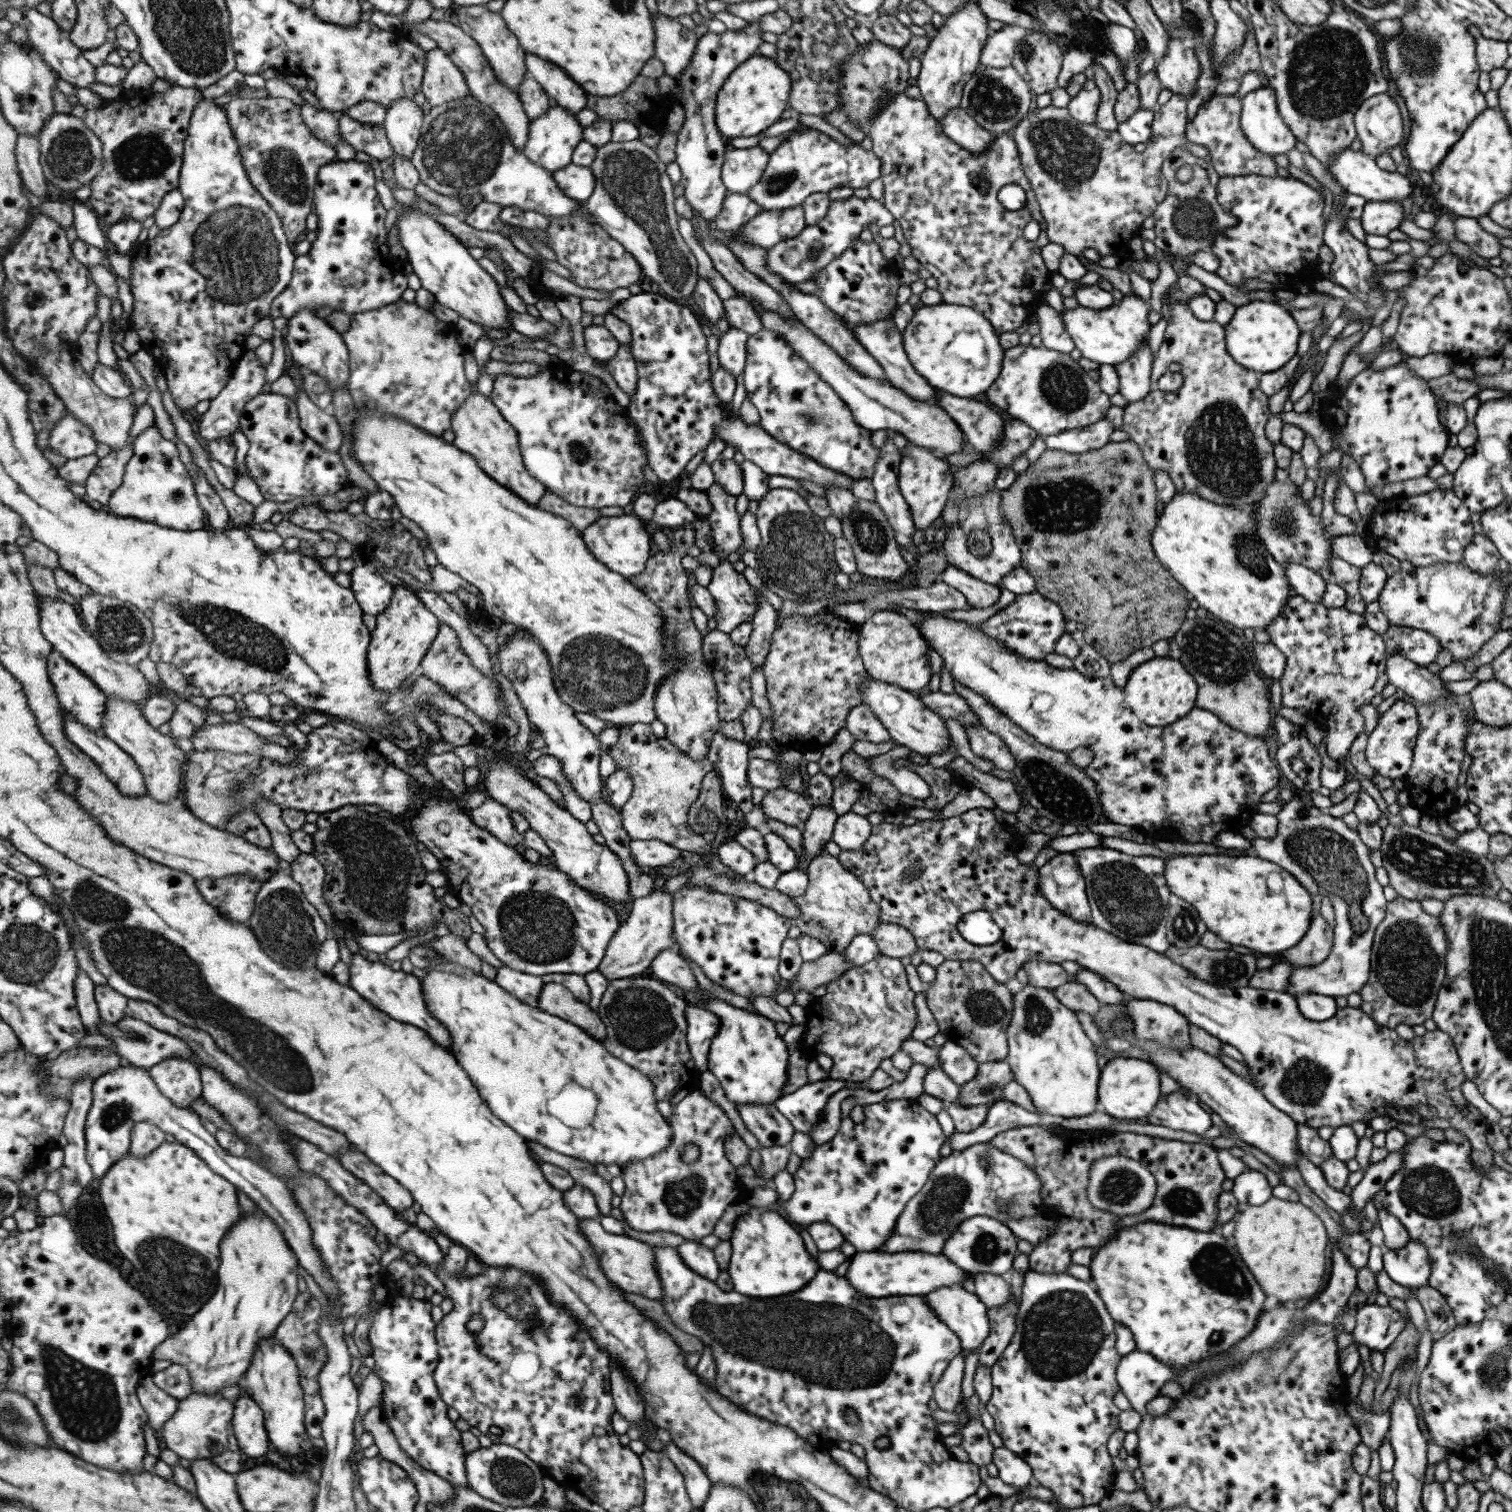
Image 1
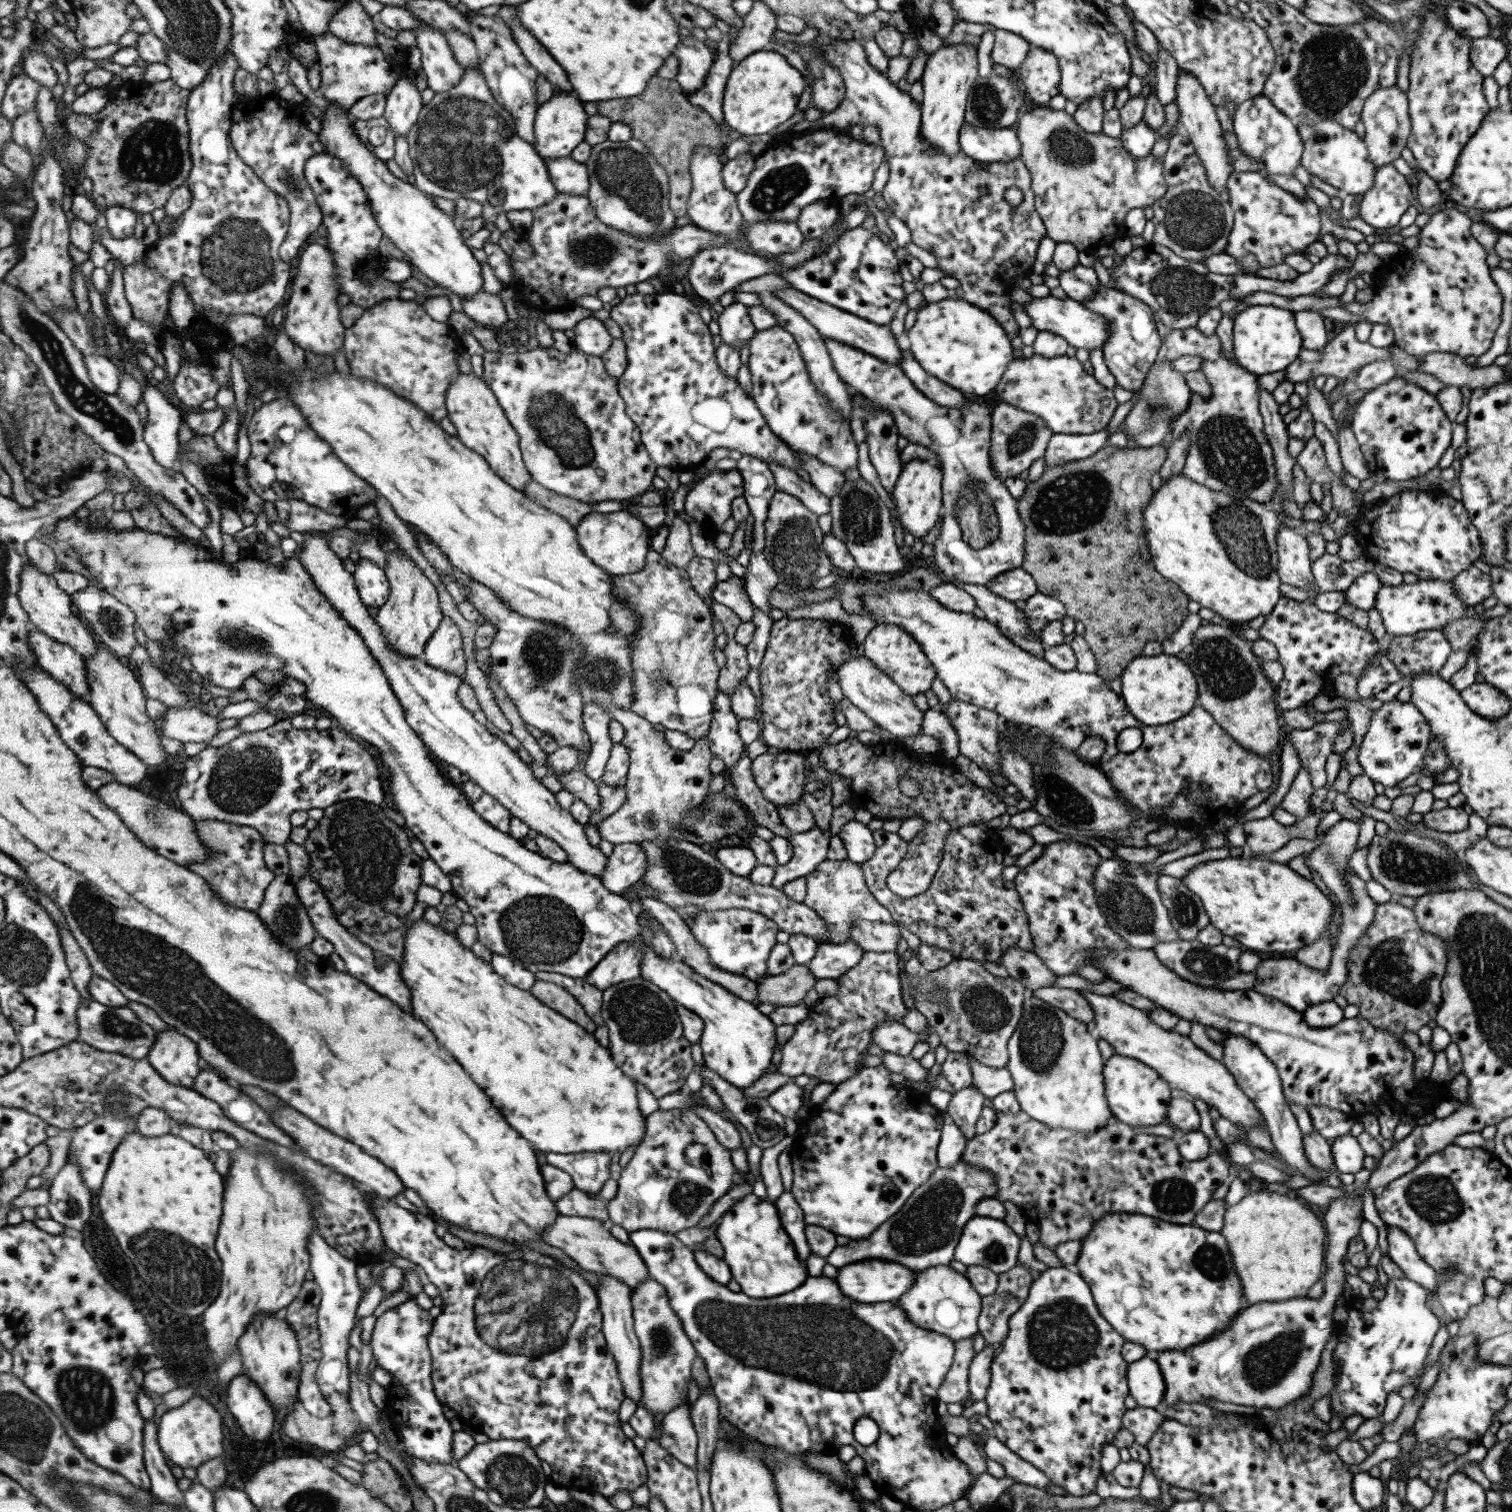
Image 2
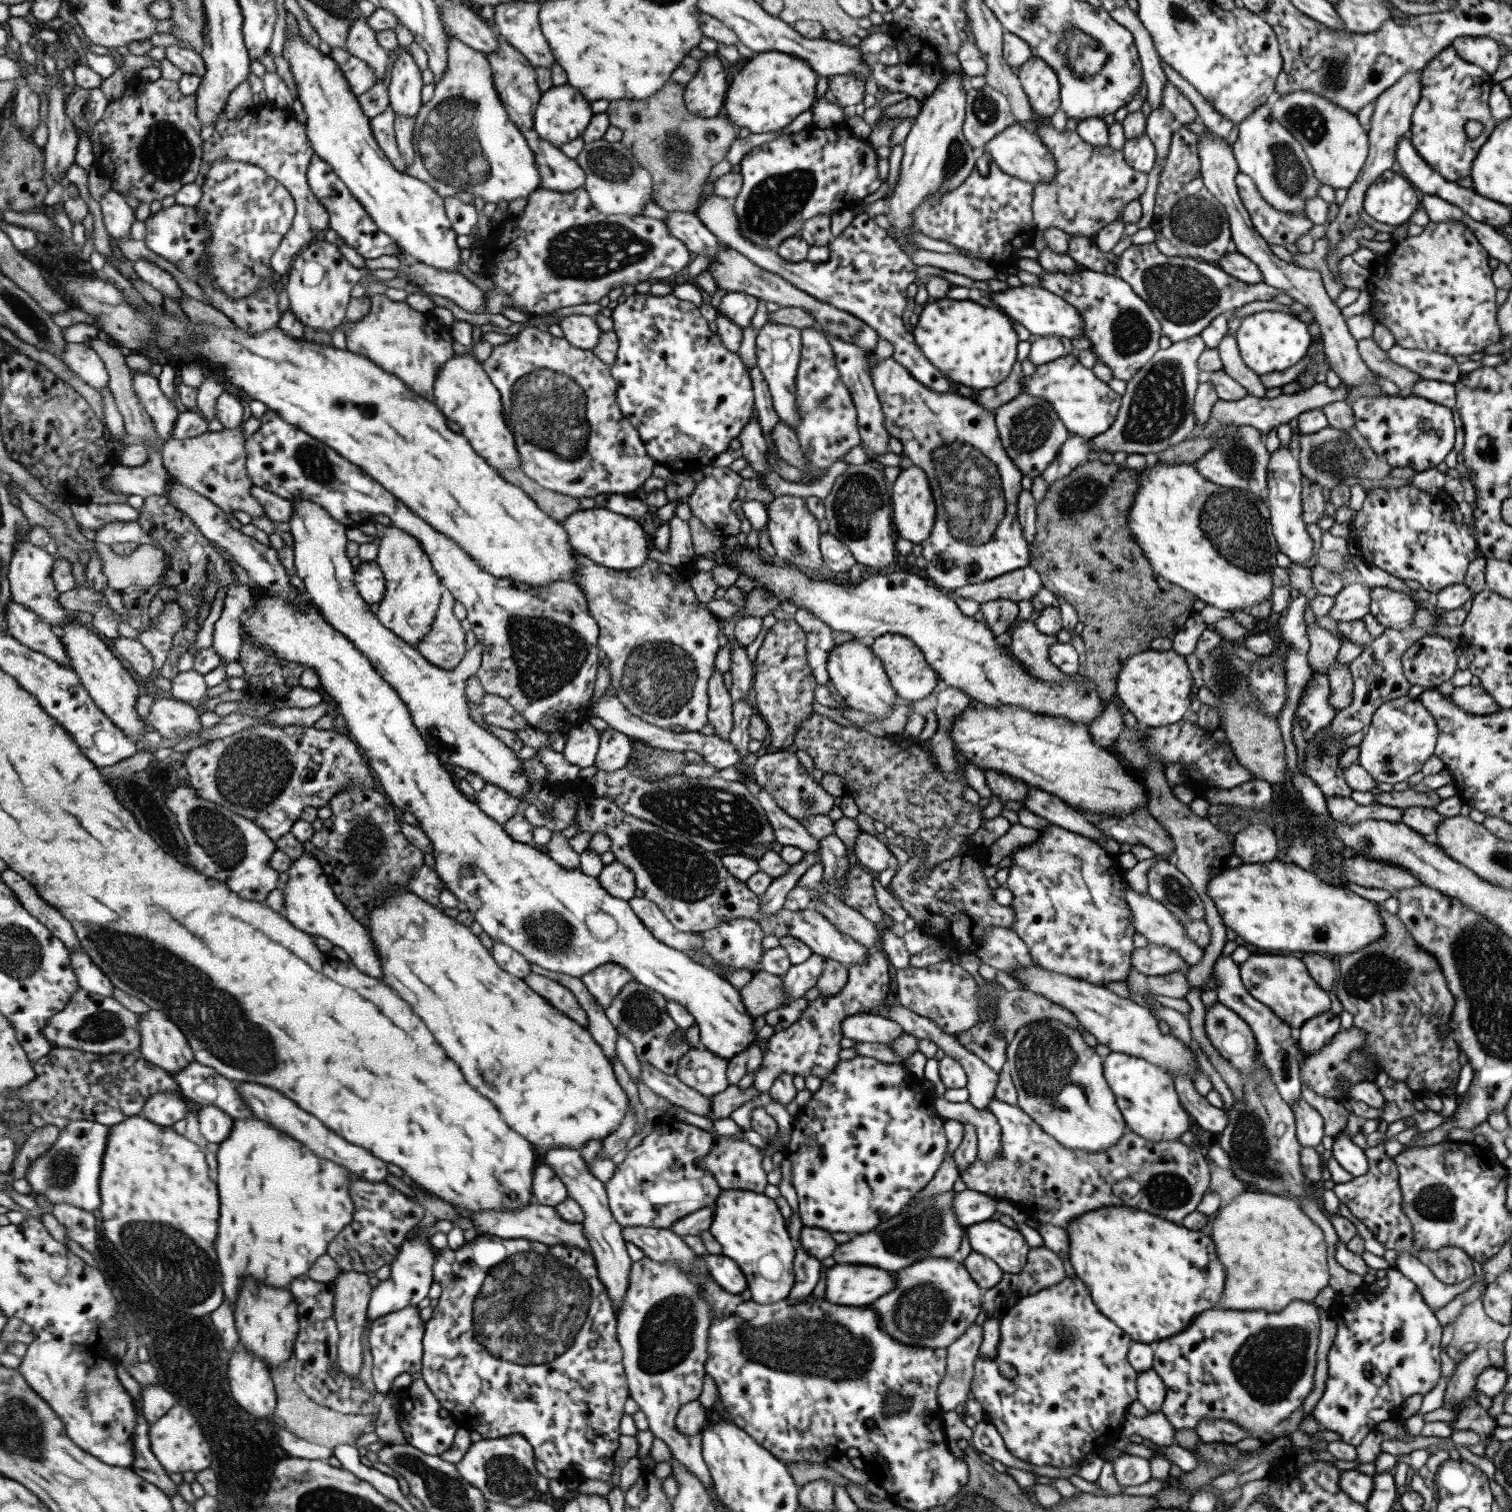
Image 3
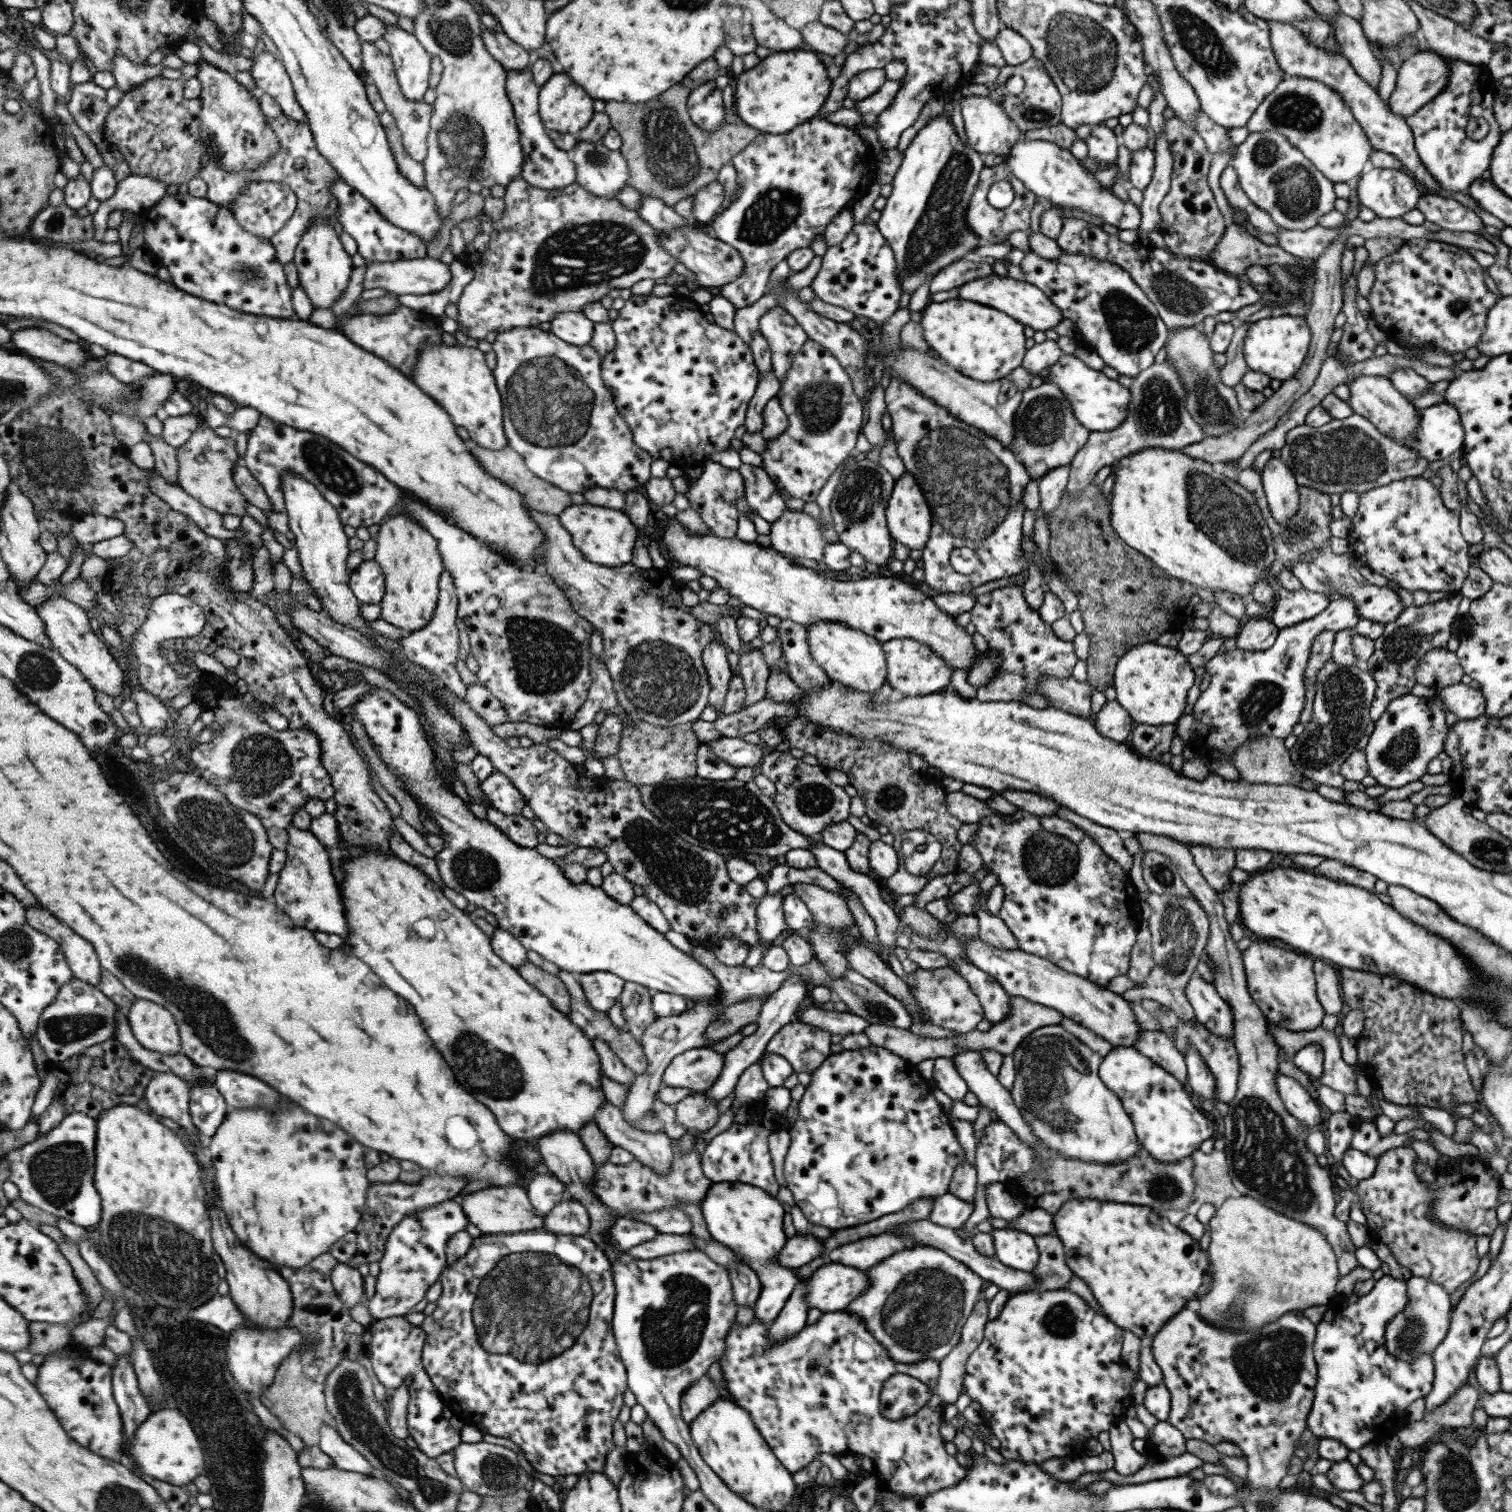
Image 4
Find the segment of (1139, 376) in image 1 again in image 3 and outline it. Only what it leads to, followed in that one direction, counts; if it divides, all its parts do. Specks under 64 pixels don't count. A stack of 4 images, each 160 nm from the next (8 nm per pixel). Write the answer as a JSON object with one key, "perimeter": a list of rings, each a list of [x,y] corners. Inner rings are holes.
{"perimeter":[[[1085,268],[1071,274],[1063,274],[1059,270],[1044,272],[1041,277],[1037,276],[1041,286],[1077,309],[1082,318],[1082,334],[1091,341],[1096,358],[1111,369],[1112,378],[1128,381],[1156,353],[1157,340],[1162,336],[1160,324],[1145,302],[1116,274],[1101,274]]]}

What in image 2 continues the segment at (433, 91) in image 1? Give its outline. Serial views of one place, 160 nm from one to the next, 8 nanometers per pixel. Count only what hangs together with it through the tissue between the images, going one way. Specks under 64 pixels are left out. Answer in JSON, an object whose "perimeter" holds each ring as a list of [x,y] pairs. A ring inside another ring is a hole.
{"perimeter":[[[420,20],[422,26],[415,30],[418,38],[418,46],[421,50],[422,69],[428,76],[428,88],[436,93],[447,92],[453,90],[465,77],[465,68],[461,66],[459,59],[456,58],[455,51],[449,46],[448,38],[441,29],[437,29],[432,25],[426,24],[424,20]]]}

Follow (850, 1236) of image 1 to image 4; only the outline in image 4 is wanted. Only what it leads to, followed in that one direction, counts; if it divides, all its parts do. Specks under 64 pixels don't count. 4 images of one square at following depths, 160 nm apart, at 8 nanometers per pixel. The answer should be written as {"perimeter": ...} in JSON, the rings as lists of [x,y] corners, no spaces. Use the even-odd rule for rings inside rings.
{"perimeter":[[[870,1044],[867,1048],[831,1053],[809,1075],[811,1076],[809,1085],[805,1087],[802,1097],[797,1102],[797,1118],[788,1130],[790,1141],[783,1160],[783,1179],[786,1187],[791,1191],[794,1206],[800,1208],[802,1215],[811,1225],[818,1224],[830,1230],[847,1229],[884,1217],[886,1214],[896,1213],[918,1198],[935,1198],[948,1192],[948,1184],[955,1172],[955,1166],[965,1157],[966,1153],[954,1137],[949,1113],[945,1112],[944,1108],[936,1101],[932,1093],[934,1087],[931,1082],[917,1073],[915,1064],[891,1054],[880,1046]]]}

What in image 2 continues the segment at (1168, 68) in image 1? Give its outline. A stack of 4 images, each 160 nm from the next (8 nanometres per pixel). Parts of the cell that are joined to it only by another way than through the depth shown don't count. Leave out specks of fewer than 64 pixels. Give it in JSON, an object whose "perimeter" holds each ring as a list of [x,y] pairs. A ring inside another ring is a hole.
{"perimeter":[[[1178,70],[1178,72],[1174,104],[1180,114],[1181,130],[1184,134],[1187,134],[1190,143],[1193,145],[1195,154],[1199,157],[1201,164],[1203,164],[1211,186],[1224,194],[1228,174],[1231,174],[1233,170],[1226,151],[1222,130],[1219,128],[1219,123],[1215,117],[1214,104],[1211,104],[1204,89],[1199,86],[1195,78],[1191,78],[1189,74],[1185,74],[1181,70]]]}

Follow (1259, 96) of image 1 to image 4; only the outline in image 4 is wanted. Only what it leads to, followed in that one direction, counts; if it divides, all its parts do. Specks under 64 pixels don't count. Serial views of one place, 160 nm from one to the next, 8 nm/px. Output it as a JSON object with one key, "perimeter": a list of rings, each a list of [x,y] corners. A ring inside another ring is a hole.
{"perimeter":[[[1277,131],[1248,132],[1245,140],[1235,146],[1230,164],[1247,198],[1259,210],[1263,210],[1282,230],[1307,230],[1317,225],[1317,218],[1321,218],[1323,214],[1329,214],[1329,210],[1334,210],[1333,201],[1336,196],[1332,187],[1333,183],[1325,178],[1296,146],[1293,146]]]}

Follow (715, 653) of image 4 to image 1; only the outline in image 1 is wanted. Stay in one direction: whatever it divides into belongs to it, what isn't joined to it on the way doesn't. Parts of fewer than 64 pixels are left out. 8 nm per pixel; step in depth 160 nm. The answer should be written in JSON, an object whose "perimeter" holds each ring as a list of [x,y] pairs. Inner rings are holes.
{"perimeter":[[[721,726],[712,736],[705,756],[717,771],[726,796],[731,802],[735,802],[743,815],[754,805],[751,801],[752,786],[746,777],[749,746],[739,740],[731,740],[723,733]]]}

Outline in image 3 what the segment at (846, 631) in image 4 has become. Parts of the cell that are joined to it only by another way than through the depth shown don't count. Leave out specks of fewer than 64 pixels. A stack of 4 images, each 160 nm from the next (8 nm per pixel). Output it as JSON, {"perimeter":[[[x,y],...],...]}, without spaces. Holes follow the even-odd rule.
{"perimeter":[[[854,638],[851,641],[834,645],[827,655],[825,666],[828,680],[831,681],[837,694],[848,708],[861,710],[873,716],[887,717],[892,708],[900,702],[891,688],[881,661],[868,647],[868,641]]]}

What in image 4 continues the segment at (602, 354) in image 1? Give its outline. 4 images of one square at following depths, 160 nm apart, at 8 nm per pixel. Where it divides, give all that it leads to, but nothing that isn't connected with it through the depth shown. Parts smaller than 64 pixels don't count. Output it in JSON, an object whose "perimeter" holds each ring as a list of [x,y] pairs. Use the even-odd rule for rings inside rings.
{"perimeter":[[[579,312],[559,313],[551,322],[551,329],[561,340],[573,346],[587,345],[591,340],[594,322]]]}

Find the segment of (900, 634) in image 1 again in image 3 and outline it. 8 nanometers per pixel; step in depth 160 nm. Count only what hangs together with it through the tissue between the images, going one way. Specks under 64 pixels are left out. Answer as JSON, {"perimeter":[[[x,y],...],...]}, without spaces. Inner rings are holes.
{"perimeter":[[[884,634],[868,641],[868,647],[881,661],[891,688],[898,700],[916,701],[929,696],[937,684],[937,673],[928,665],[923,653],[911,642],[910,638],[901,635]]]}

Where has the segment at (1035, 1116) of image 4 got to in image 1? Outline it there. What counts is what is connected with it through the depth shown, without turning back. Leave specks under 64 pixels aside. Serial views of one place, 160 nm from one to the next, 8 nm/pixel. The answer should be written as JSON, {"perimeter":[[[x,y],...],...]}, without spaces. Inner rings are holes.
{"perimeter":[[[1026,984],[1019,992],[1012,994],[1012,1015],[1008,1023],[1005,1032],[1008,1051],[1004,1061],[1009,1065],[1014,1081],[1027,1091],[1033,1110],[1038,1110],[1035,1113],[1061,1118],[1091,1114],[1098,1102],[1096,1088],[1100,1070],[1093,1044],[1081,1029],[1075,1013],[1063,1006],[1049,989]]]}

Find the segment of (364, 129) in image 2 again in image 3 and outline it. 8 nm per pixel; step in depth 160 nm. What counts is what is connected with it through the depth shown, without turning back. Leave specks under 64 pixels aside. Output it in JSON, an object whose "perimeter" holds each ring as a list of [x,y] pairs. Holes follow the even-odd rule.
{"perimeter":[[[392,108],[387,109],[383,114],[372,118],[372,129],[375,131],[377,142],[391,159],[397,170],[406,172],[409,164],[403,158],[396,139],[396,118]]]}

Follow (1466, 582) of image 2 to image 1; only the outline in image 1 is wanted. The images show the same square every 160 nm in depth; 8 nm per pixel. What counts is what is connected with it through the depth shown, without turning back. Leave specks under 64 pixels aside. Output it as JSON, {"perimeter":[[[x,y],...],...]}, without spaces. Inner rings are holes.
{"perimeter":[[[1473,533],[1469,546],[1465,546],[1465,550],[1463,550],[1462,564],[1469,570],[1489,574],[1498,568],[1500,563],[1500,556],[1492,542],[1481,533]]]}

